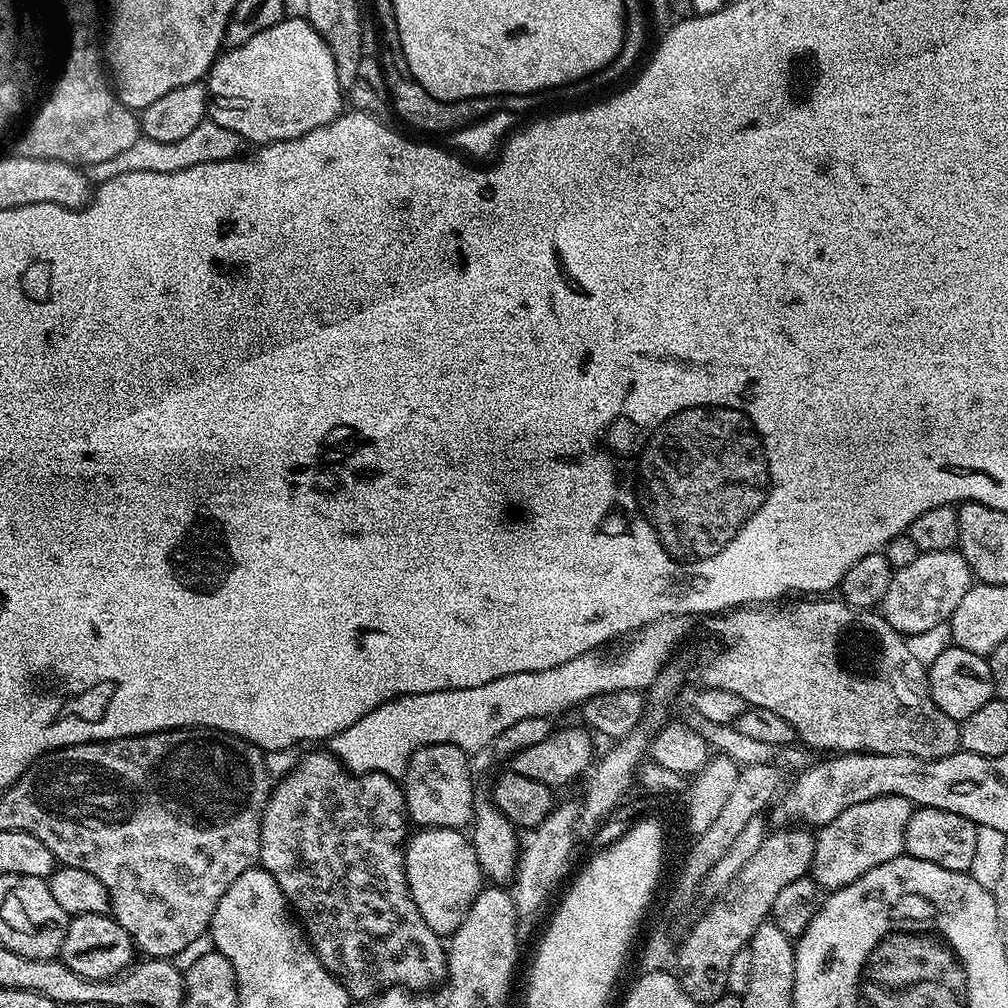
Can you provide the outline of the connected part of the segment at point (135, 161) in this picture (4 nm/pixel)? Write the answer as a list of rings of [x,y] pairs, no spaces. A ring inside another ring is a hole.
[[[206,118],[186,138],[178,138],[178,142],[154,142],[146,135],[141,135],[134,146],[118,154],[118,158],[110,158],[106,162],[89,164],[86,175],[93,185],[105,184],[108,180],[118,178],[131,172],[153,172],[154,174],[170,174],[178,170],[186,170],[190,166],[202,166],[202,162],[226,162],[238,160],[245,155],[246,142],[234,130],[226,130],[226,126],[218,126],[211,118]]]

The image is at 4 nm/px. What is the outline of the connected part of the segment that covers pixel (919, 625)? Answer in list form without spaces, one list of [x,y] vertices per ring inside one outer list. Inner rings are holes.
[[[959,550],[950,552],[920,552],[908,566],[895,569],[890,587],[886,589],[884,601],[878,605],[884,621],[895,632],[907,638],[934,630],[951,621],[954,609],[966,590],[971,588],[974,577],[966,558]]]

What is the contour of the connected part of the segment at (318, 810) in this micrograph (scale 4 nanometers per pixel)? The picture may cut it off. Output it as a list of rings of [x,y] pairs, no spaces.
[[[331,751],[308,752],[268,793],[268,803],[264,806],[264,814],[260,817],[260,859],[259,867],[265,868],[278,882],[282,894],[294,913],[295,919],[302,925],[302,931],[316,952],[322,966],[341,981],[353,1001],[367,1002],[377,994],[390,988],[402,988],[413,994],[424,994],[435,984],[443,985],[448,974],[448,953],[442,937],[418,914],[418,906],[414,906],[414,898],[408,889],[408,879],[404,869],[404,846],[410,835],[408,810],[404,807],[403,787],[393,777],[381,772],[361,772],[353,775],[341,764],[340,759]]]

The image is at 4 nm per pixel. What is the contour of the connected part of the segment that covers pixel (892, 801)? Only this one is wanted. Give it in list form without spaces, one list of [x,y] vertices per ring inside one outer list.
[[[875,796],[872,800],[858,802],[850,810],[842,810],[834,822],[823,825],[815,833],[816,845],[810,876],[824,890],[844,888],[862,878],[870,870],[890,862],[904,852],[906,826],[910,822],[914,805],[905,796]]]

